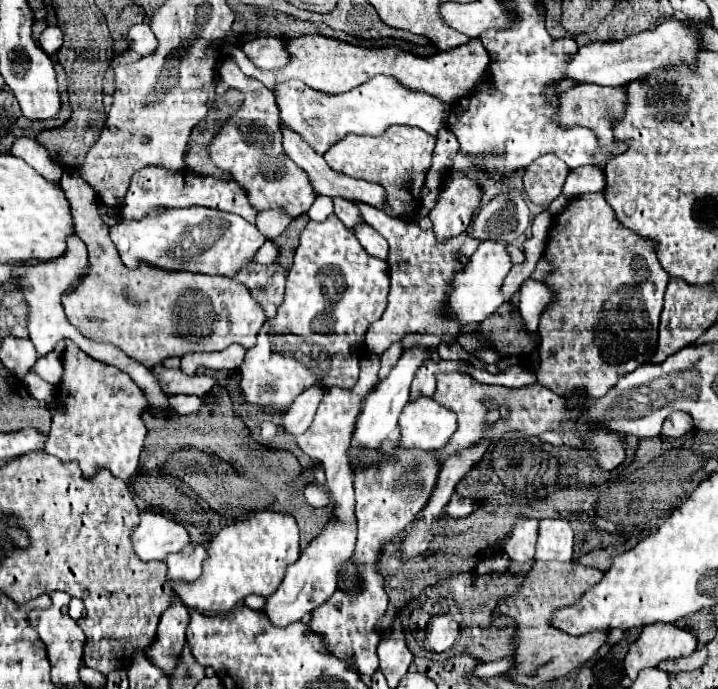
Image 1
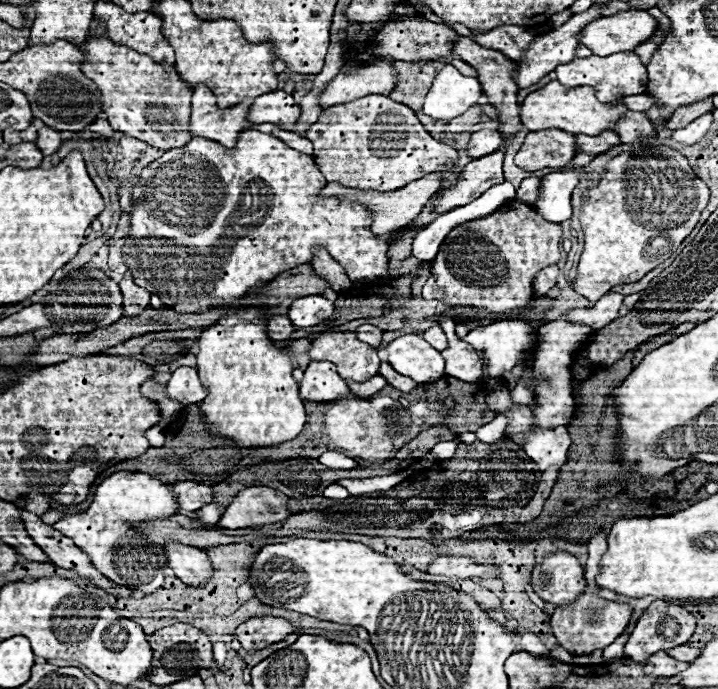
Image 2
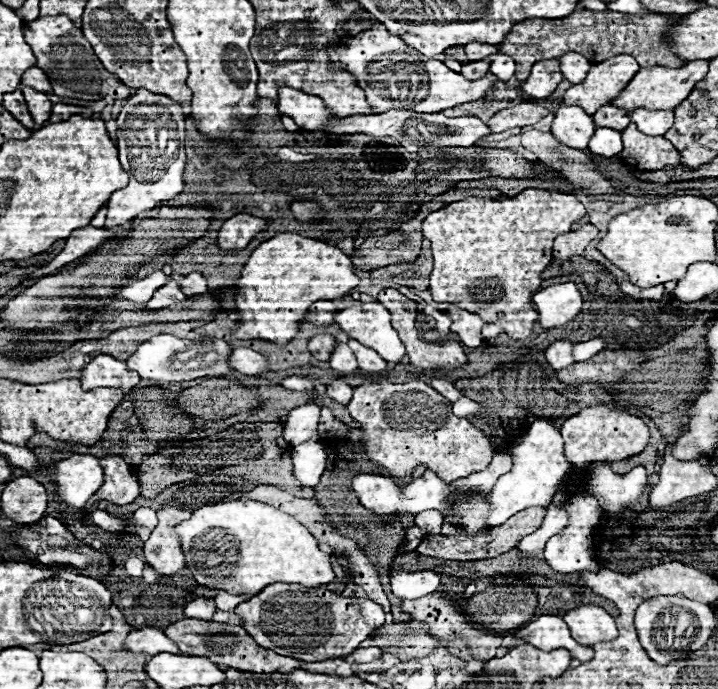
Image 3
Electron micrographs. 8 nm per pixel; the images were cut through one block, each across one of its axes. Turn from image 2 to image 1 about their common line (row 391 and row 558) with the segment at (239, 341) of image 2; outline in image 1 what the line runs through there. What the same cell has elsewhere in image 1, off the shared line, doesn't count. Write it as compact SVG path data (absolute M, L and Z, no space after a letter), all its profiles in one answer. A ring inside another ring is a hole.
M258 510L246 520L224 526L208 544L208 562L202 576L192 584L176 582L174 590L188 608L228 612L248 594L270 596L282 582L284 572L300 556L300 530L296 518L286 512Z

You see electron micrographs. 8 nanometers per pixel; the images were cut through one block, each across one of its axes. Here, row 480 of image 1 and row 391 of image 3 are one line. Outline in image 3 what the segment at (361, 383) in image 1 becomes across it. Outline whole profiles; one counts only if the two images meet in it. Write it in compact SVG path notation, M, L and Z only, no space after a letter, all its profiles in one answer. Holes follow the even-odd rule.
M334 380L330 386L326 386L326 394L328 394L332 400L340 402L340 404L348 404L348 402L350 402L352 390L354 390L354 388L352 388L350 384L346 384L344 380Z

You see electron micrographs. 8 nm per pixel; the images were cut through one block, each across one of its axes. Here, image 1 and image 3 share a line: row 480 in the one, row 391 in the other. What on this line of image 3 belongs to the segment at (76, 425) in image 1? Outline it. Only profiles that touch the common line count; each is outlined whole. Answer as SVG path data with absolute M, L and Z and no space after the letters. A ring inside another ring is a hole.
M100 354L96 356L84 370L82 370L82 388L120 388L124 394L128 394L132 388L138 386L140 376L130 372L124 362Z

